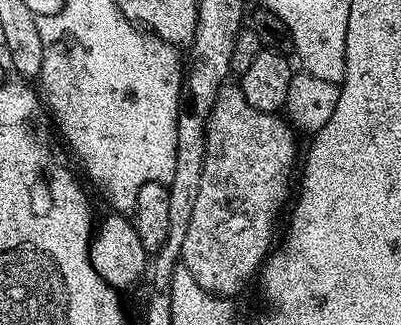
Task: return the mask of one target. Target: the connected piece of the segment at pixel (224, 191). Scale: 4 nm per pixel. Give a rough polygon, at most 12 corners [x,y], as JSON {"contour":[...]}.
{"contour":[[222,86],[181,263],[237,297],[270,254],[298,136]]}

